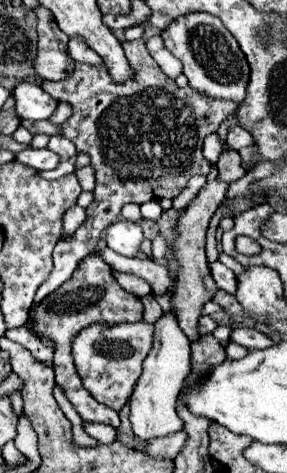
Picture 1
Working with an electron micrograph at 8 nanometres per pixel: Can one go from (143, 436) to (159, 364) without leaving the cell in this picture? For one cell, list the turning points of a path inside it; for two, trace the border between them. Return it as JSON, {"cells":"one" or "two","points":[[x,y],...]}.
{"cells":"one","points":[[145,436],[154,418]]}

